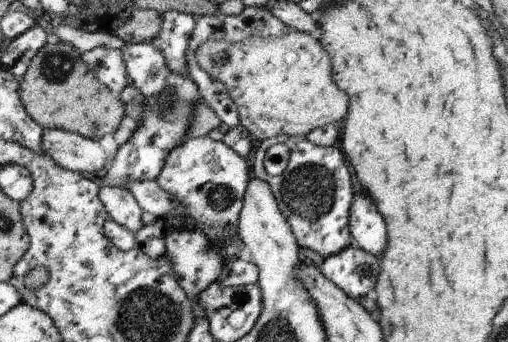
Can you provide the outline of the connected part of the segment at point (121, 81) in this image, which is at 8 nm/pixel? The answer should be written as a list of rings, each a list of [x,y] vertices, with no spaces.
[[[98,47],[84,53],[82,57],[88,61],[96,79],[114,92],[120,94],[129,86],[127,64],[120,49]]]

